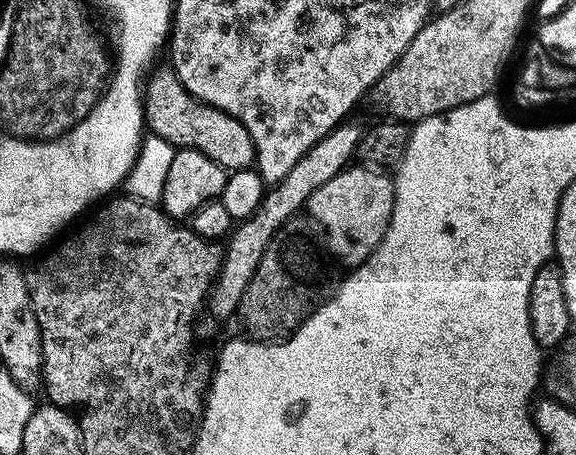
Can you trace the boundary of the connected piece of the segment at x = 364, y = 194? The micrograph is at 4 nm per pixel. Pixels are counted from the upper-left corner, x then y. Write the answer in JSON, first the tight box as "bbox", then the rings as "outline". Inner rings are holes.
{"bbox":[307,164,395,268],"outline":[[[350,164],[338,172],[323,188],[311,192],[307,203],[308,217],[312,218],[321,227],[326,239],[328,249],[333,249],[333,254],[345,266],[360,268],[368,263],[375,252],[377,245],[383,240],[387,228],[391,224],[395,192],[393,191],[394,179],[388,173],[364,164]]]}

